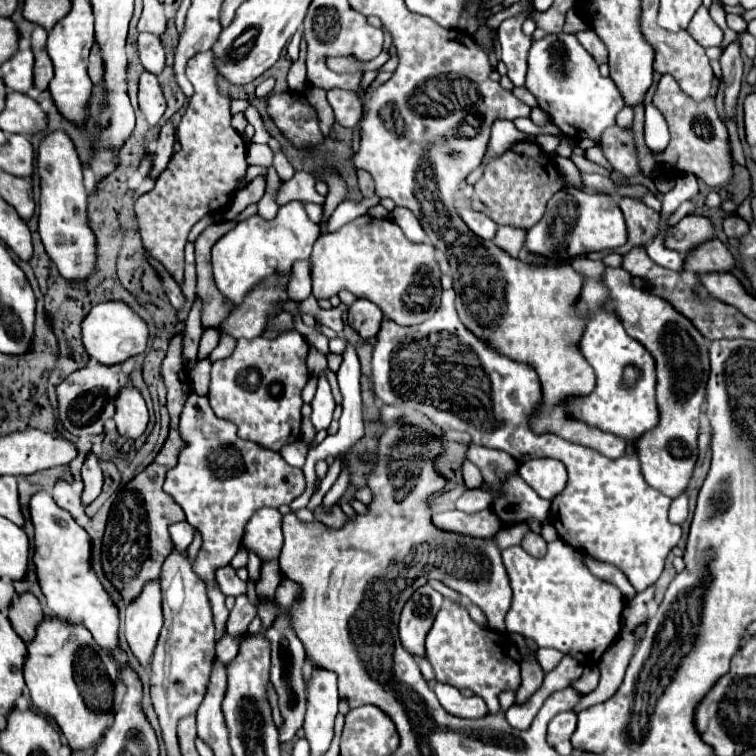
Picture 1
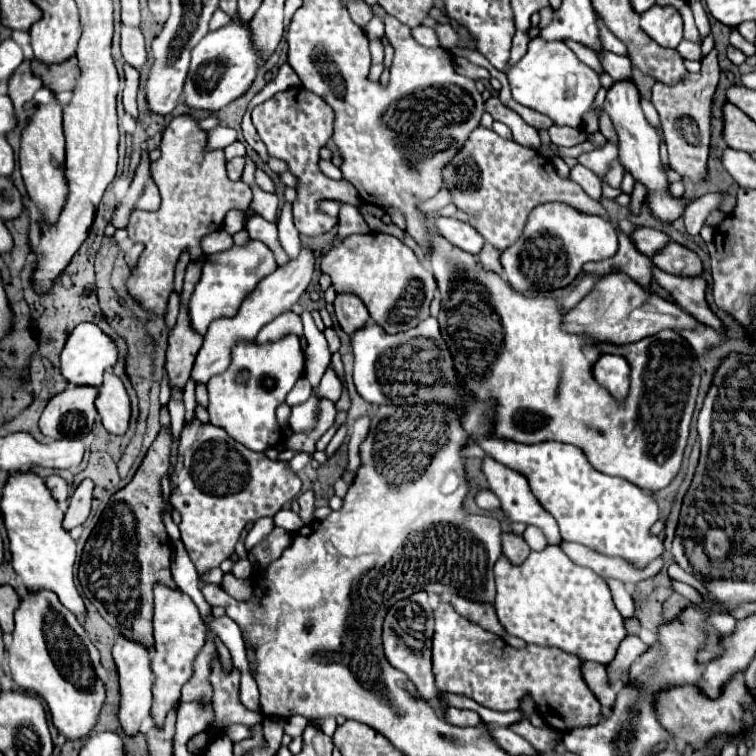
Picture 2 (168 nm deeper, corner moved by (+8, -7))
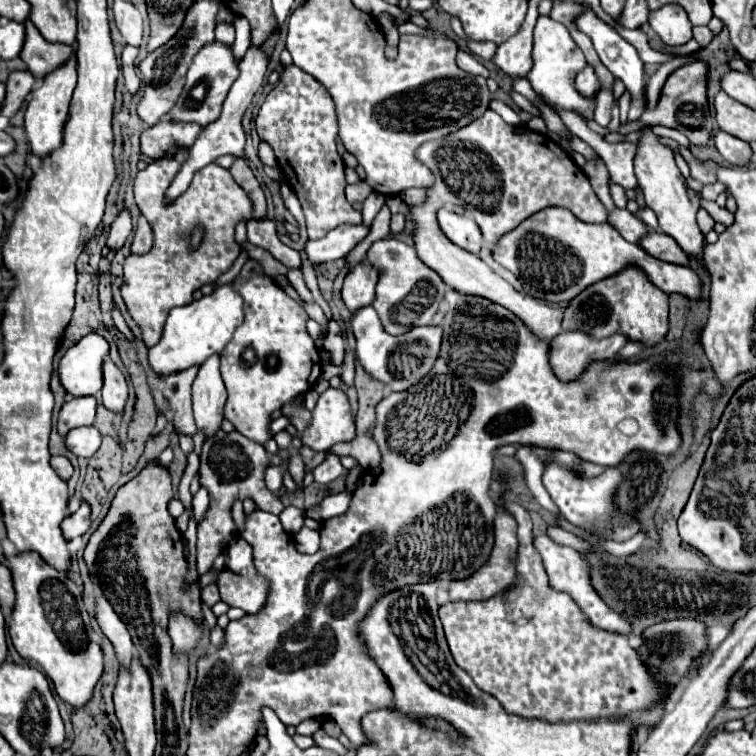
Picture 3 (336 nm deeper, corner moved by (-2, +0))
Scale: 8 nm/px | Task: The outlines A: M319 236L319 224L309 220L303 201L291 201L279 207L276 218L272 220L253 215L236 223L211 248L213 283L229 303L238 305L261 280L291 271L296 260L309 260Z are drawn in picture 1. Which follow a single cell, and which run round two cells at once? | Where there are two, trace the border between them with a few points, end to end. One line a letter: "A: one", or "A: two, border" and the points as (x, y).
A: one

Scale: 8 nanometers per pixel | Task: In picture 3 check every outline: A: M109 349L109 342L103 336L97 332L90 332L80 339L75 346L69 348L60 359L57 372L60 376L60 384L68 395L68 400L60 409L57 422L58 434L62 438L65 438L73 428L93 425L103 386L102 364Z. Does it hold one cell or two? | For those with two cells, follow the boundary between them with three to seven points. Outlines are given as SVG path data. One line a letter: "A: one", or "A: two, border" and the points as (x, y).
A: two, border (68, 398), (86, 395), (98, 398)

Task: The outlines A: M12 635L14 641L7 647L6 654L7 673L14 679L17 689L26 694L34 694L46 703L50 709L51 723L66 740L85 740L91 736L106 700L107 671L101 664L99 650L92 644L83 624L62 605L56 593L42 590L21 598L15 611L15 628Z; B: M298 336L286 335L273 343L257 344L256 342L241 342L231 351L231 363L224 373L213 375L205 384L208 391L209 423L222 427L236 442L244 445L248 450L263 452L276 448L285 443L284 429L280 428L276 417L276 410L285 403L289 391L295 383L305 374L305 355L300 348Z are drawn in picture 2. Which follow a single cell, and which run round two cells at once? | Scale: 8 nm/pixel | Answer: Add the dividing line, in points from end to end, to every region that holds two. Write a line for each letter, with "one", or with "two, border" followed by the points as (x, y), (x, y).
A: one
B: one

